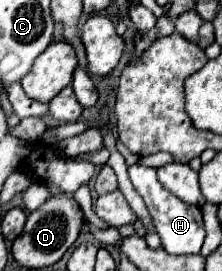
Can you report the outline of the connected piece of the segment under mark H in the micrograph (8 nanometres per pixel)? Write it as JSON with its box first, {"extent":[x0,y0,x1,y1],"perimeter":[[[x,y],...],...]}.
{"extent":[128,163,204,255],"perimeter":[[[136,163],[128,169],[128,173],[130,173],[130,181],[132,181],[134,189],[140,193],[140,197],[144,199],[144,203],[152,215],[156,233],[160,235],[164,249],[172,255],[200,253],[200,247],[204,243],[204,221],[202,221],[200,207],[184,203],[176,195],[172,195],[168,189],[164,189],[164,185],[160,185],[160,181],[156,177],[156,167],[146,167],[146,165]]]}

